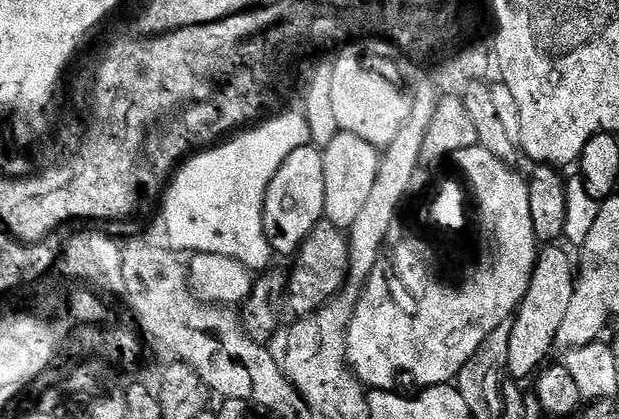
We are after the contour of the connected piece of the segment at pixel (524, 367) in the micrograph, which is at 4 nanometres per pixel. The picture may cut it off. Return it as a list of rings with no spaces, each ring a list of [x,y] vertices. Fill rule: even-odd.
[[[561,245],[542,246],[527,293],[522,297],[521,306],[517,308],[511,319],[507,371],[512,378],[525,381],[529,374],[532,376],[546,362],[544,359],[548,357],[549,350],[554,350],[559,325],[563,325],[563,317],[567,314],[568,307],[571,306],[574,282],[574,260],[573,263],[569,260],[568,253],[561,248]]]

